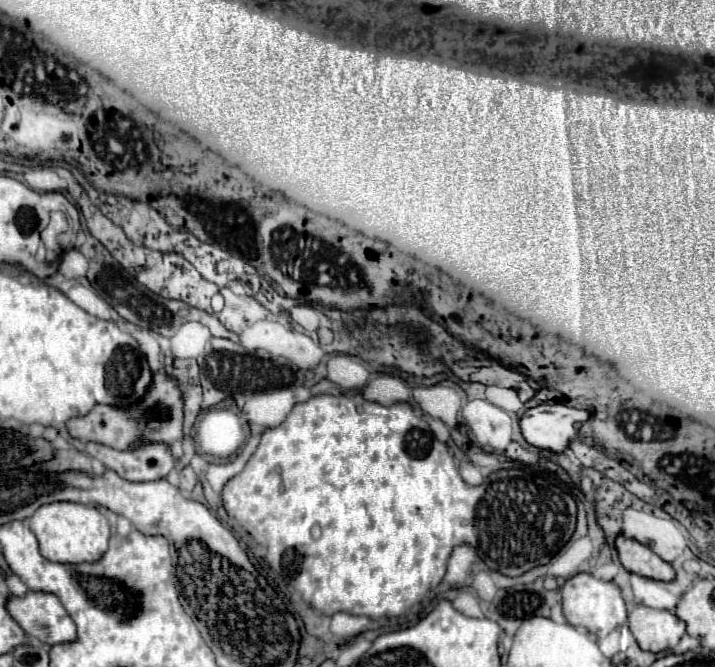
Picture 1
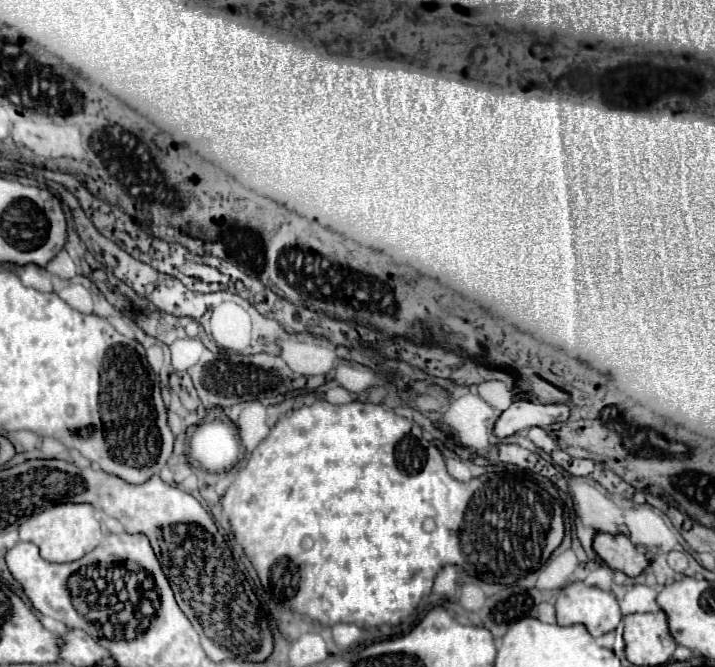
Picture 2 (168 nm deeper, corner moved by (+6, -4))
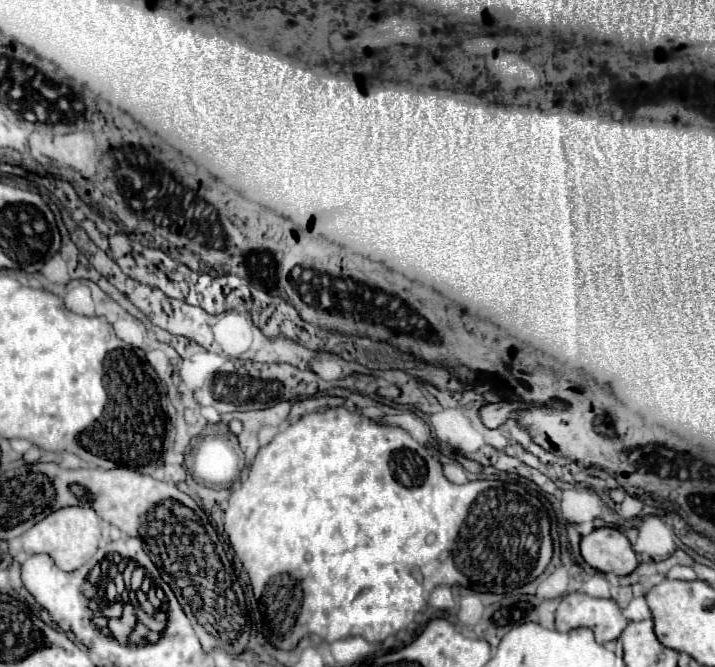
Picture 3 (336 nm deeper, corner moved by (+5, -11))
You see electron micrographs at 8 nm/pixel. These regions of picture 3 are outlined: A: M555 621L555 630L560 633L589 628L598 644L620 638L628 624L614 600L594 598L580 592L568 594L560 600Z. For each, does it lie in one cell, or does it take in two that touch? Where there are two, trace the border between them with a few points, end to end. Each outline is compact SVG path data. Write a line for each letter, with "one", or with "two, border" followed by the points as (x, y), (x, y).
A: one

